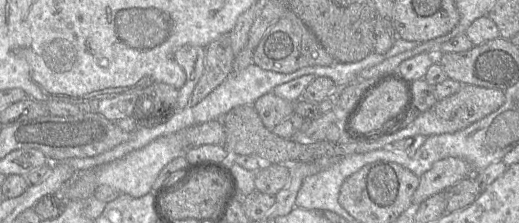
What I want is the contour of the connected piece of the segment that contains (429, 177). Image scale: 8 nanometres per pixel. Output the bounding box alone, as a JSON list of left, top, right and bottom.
[412,157,472,204]

